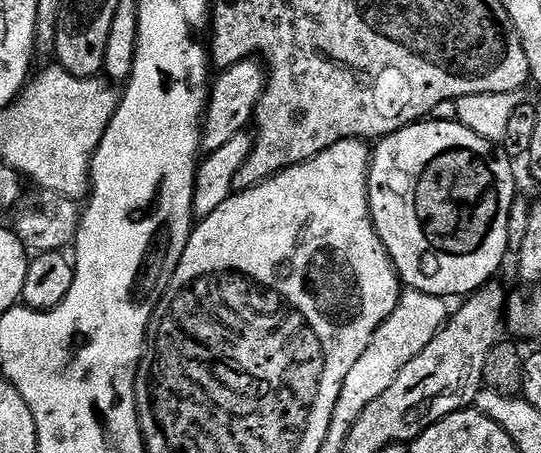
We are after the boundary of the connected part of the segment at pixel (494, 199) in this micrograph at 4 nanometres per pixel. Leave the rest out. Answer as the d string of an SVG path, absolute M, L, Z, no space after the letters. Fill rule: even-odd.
M448 118L449 120L434 119L410 122L407 127L402 127L400 131L395 131L391 135L383 136L374 144L371 152L371 168L367 171L367 196L371 206L371 220L375 226L375 232L379 235L379 240L385 245L391 263L394 264L395 270L399 273L400 280L410 290L444 297L452 297L451 295L466 297L472 295L480 287L484 287L485 284L492 282L498 276L495 274L498 273L503 258L509 255L507 245L509 241L509 217L517 196L515 171L511 168L513 159L512 156L497 149L496 144L490 143L489 140L477 133L473 133L465 125L452 121L450 118Z

